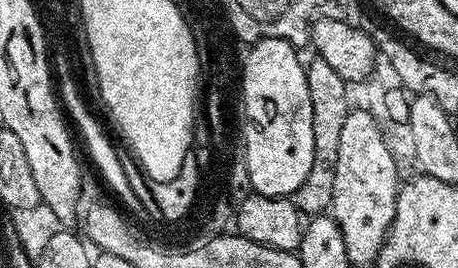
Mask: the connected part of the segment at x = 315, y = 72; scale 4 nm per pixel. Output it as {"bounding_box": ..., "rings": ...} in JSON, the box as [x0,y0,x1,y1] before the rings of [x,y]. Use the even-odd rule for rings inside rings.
{"bounding_box":[293,58,349,218],"rings":[[[311,58],[310,61],[308,59],[305,67],[307,69],[309,98],[313,106],[313,166],[309,166],[309,174],[305,174],[305,182],[301,182],[301,186],[295,191],[293,199],[300,213],[304,217],[312,218],[324,215],[333,202],[333,181],[337,178],[337,153],[341,147],[341,129],[345,126],[345,118],[349,111],[349,103],[347,104],[349,84],[348,81],[341,78],[341,74],[337,74],[337,70],[333,70],[333,66],[329,66],[329,62],[324,60]]]}

